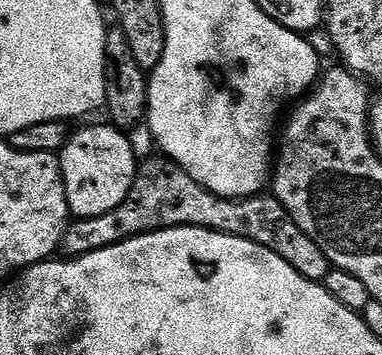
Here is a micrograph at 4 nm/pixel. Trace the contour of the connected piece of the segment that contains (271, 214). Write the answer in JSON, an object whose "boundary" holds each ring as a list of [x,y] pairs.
{"boundary":[[[153,155],[139,162],[130,195],[118,207],[114,207],[114,211],[73,220],[64,233],[59,252],[68,259],[85,257],[94,251],[129,241],[132,237],[141,237],[144,233],[182,227],[209,229],[258,243],[274,251],[274,255],[286,259],[286,263],[290,263],[290,267],[294,267],[294,271],[298,271],[298,275],[307,281],[324,282],[330,268],[322,247],[318,247],[318,243],[314,243],[314,239],[310,239],[310,235],[306,235],[306,231],[294,223],[284,204],[274,195],[219,197],[190,179],[181,165],[163,155]]]}

